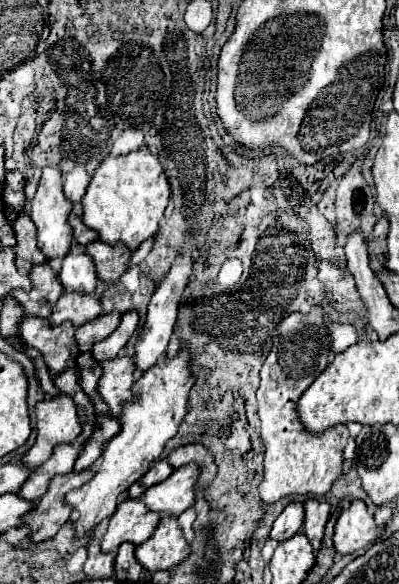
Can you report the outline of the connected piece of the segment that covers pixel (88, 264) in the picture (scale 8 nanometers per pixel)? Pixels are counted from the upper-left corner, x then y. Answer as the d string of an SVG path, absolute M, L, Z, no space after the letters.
M68 254L64 258L62 270L58 274L64 290L78 294L92 294L98 286L98 278L94 272L94 262L88 254Z

